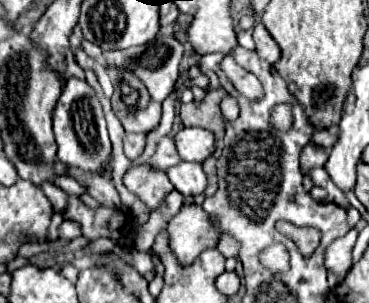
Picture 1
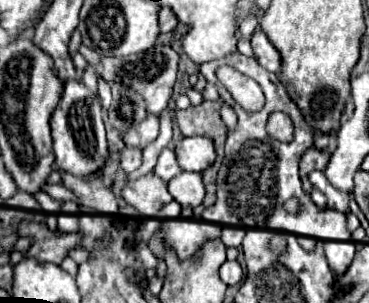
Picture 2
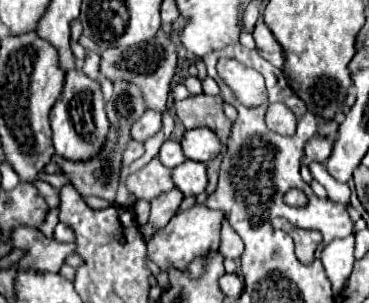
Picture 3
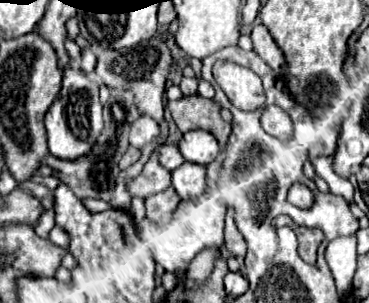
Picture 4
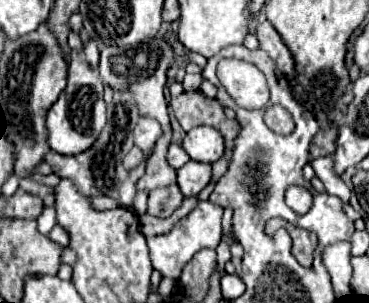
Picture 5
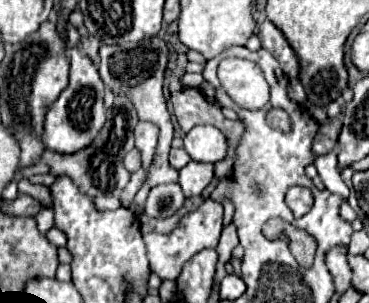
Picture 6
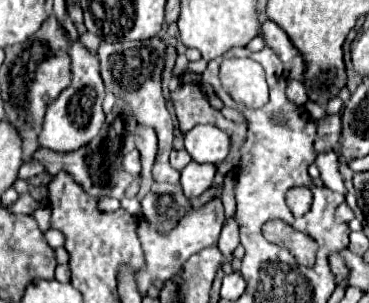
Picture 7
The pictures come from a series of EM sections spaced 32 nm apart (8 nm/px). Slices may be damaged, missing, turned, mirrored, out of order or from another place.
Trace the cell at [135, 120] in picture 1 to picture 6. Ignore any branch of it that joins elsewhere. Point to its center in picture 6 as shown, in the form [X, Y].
[146, 133]

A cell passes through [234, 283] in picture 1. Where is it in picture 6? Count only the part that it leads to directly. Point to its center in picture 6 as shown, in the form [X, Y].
[232, 287]

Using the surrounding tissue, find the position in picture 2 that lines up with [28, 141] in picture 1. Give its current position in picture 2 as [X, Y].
[27, 148]

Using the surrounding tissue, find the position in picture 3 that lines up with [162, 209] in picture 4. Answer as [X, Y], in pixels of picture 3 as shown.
[165, 206]

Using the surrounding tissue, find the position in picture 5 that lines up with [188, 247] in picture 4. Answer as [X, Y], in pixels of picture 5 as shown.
[185, 250]

